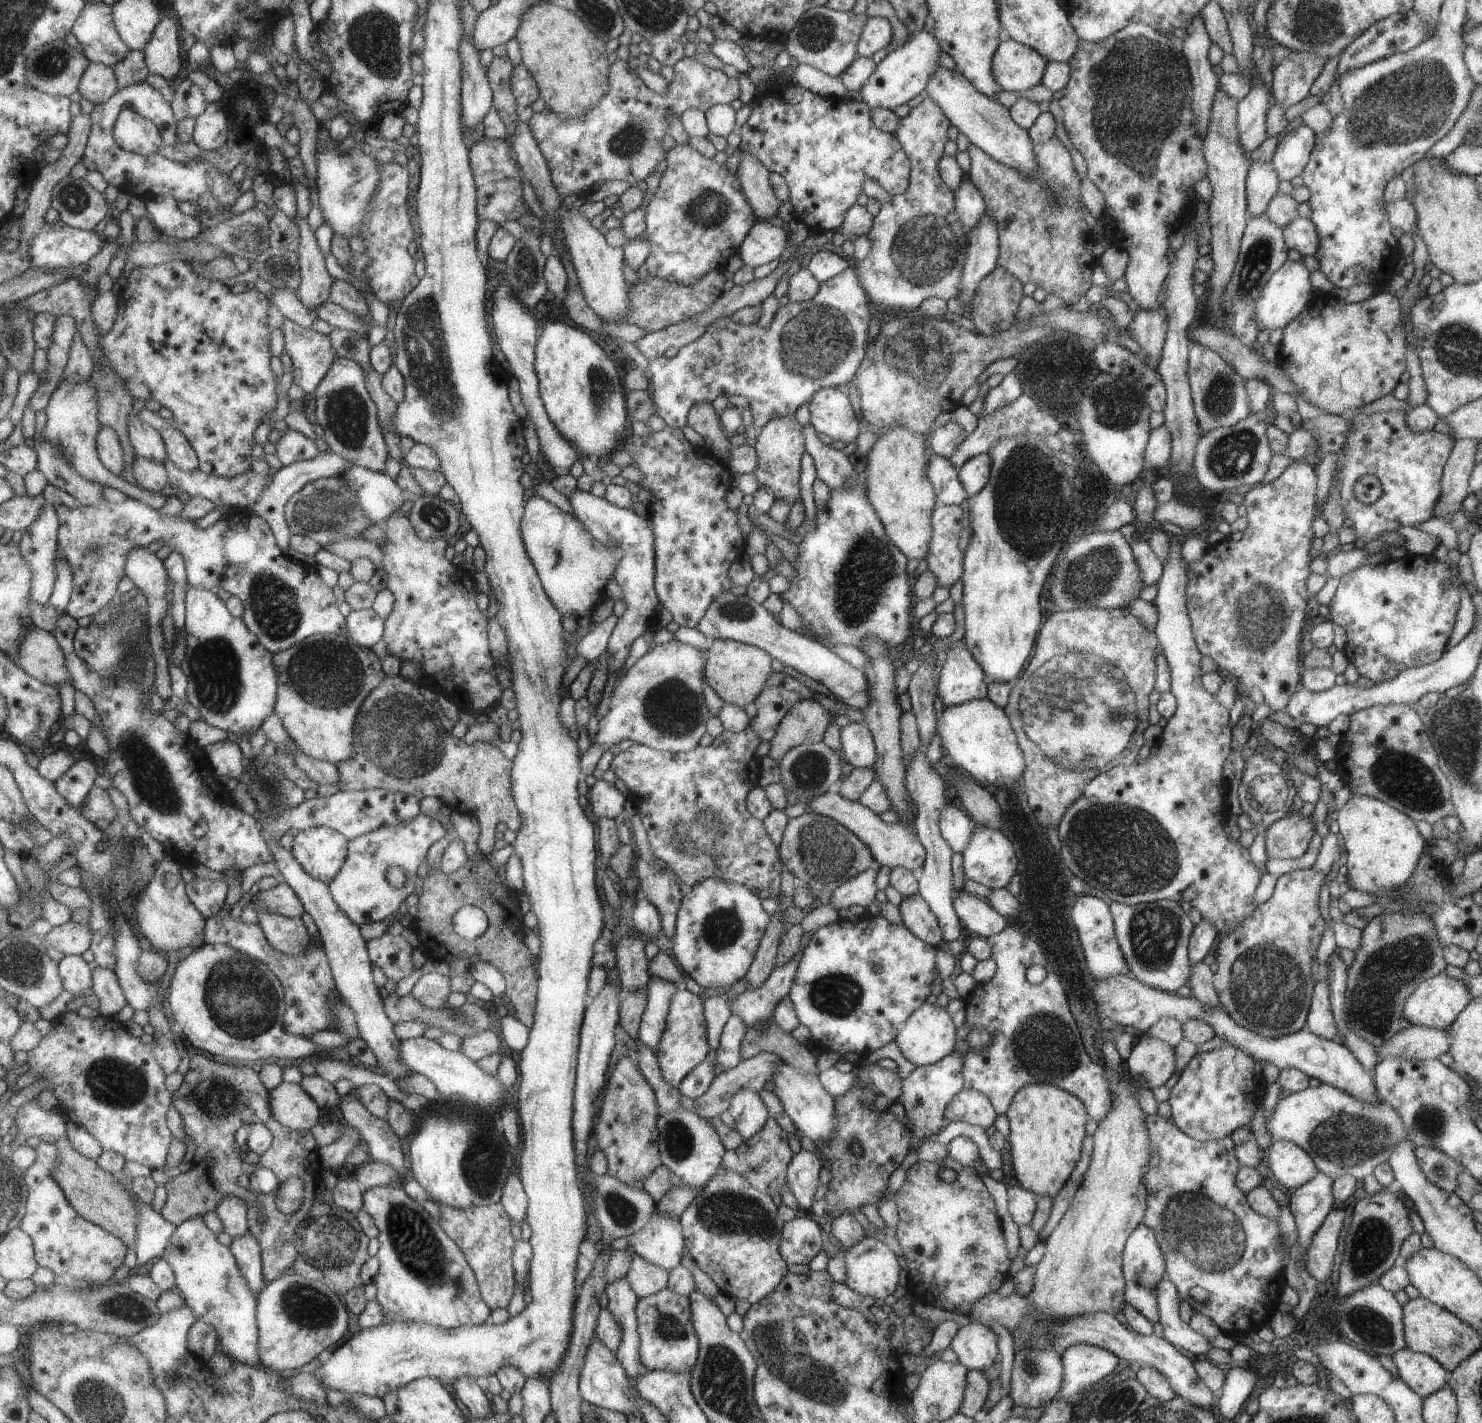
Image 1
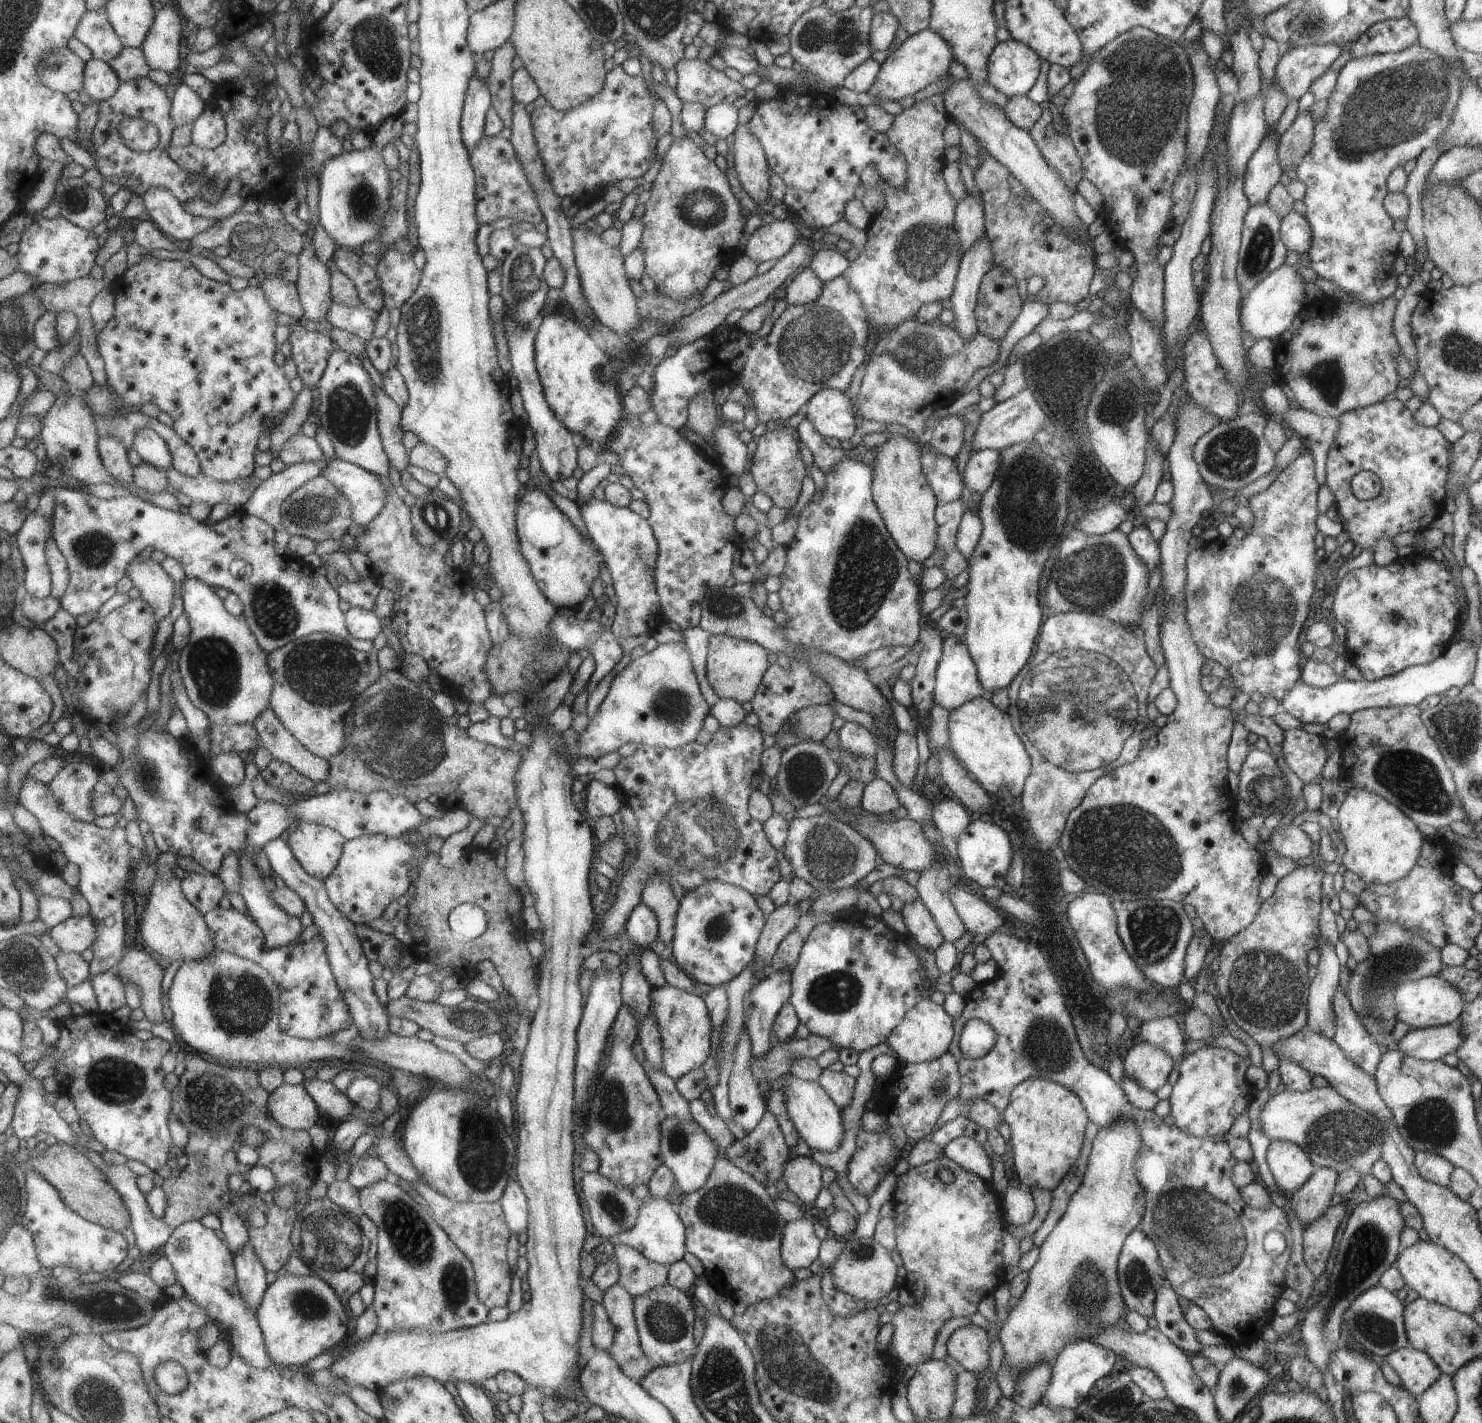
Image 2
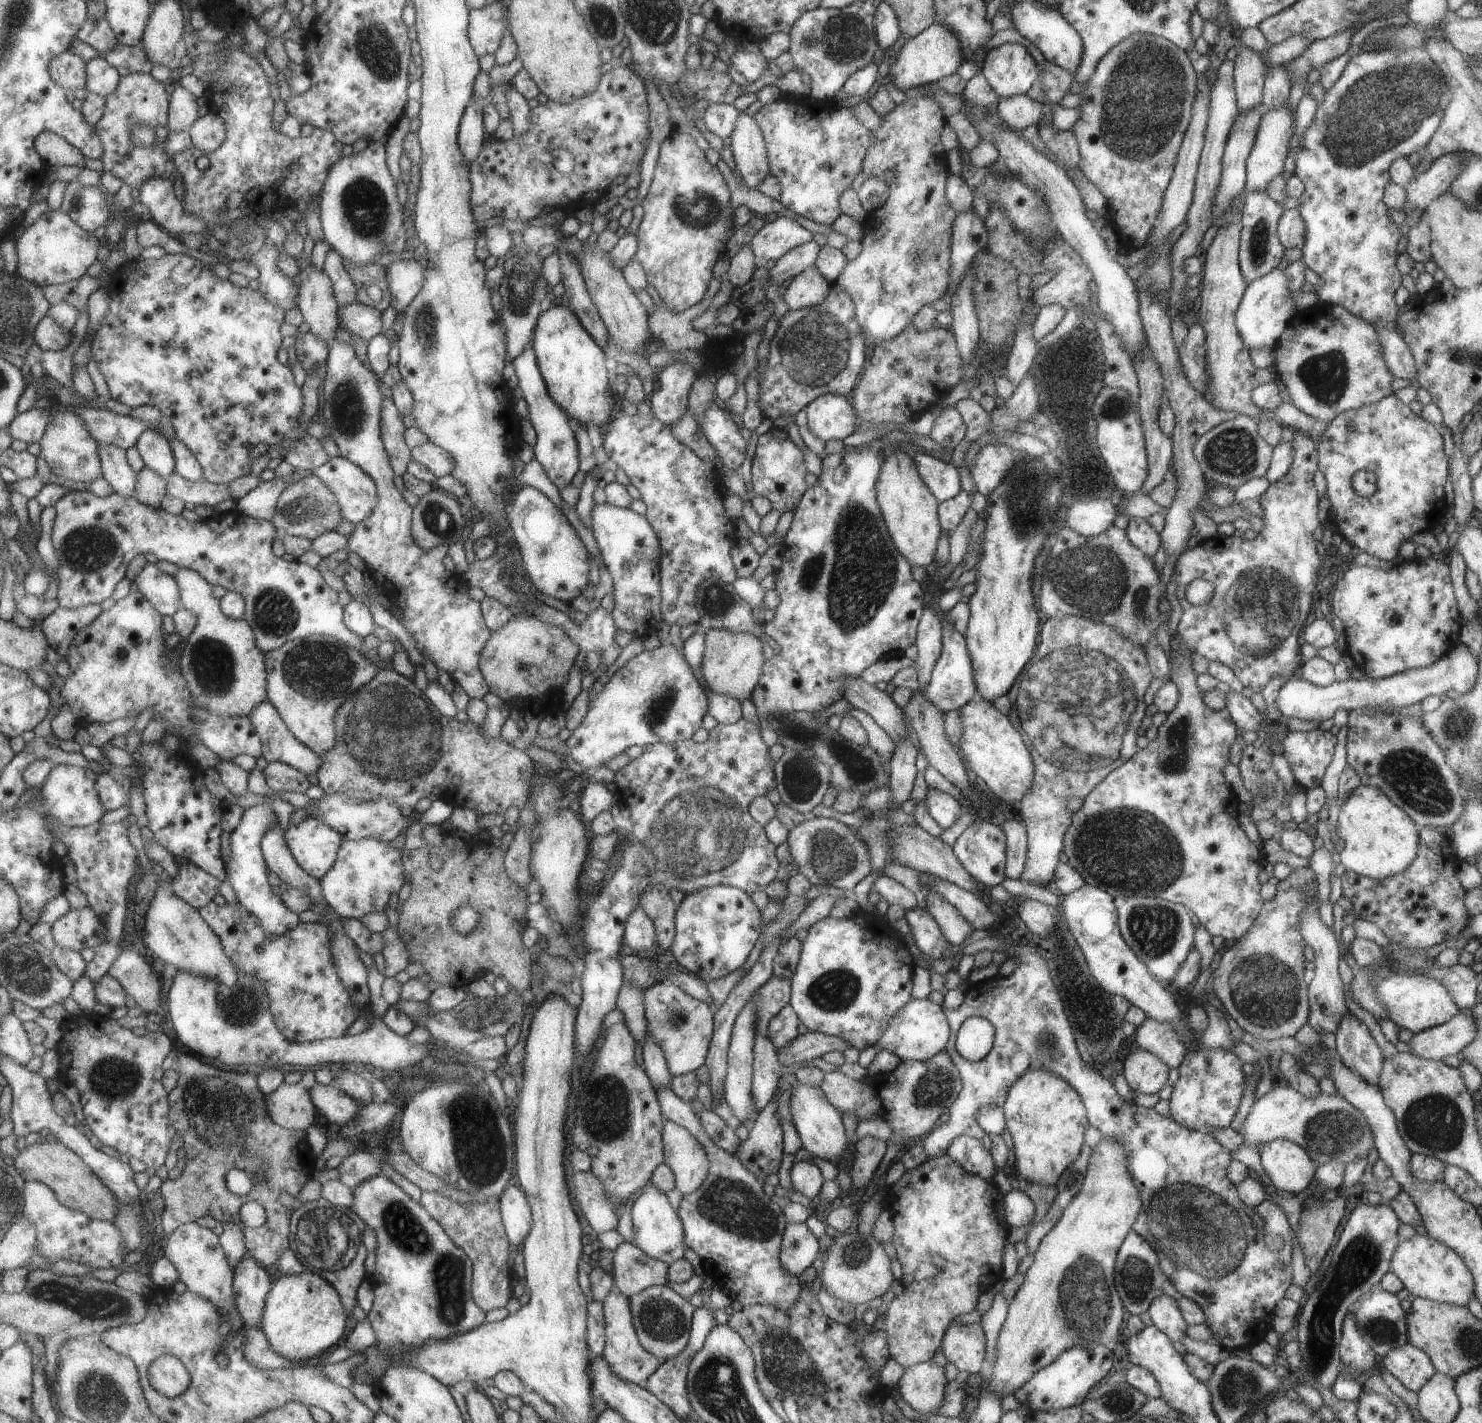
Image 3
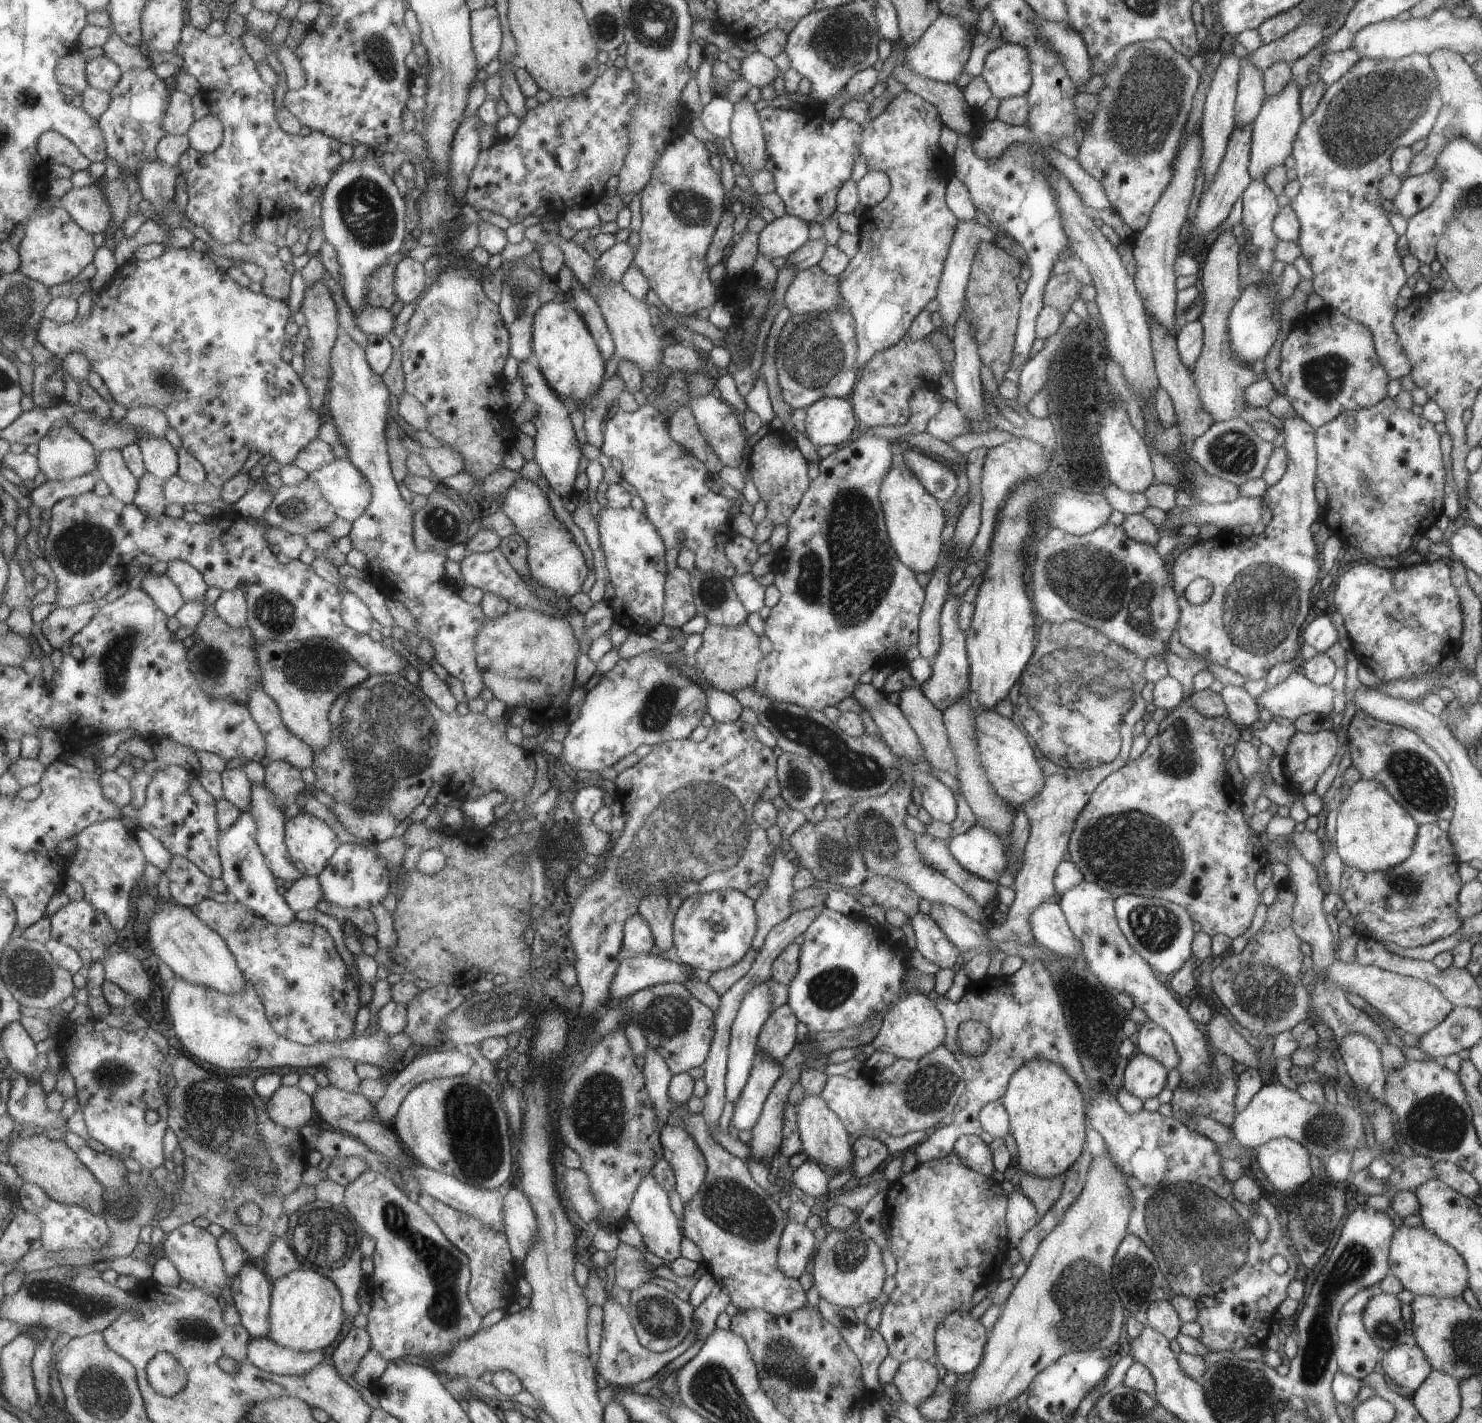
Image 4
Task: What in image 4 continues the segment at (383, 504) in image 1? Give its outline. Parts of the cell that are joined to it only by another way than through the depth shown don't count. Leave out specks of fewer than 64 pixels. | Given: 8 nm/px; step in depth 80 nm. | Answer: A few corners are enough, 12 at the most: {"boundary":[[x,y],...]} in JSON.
{"boundary":[[348,459],[308,474],[337,517],[354,522],[371,486]]}

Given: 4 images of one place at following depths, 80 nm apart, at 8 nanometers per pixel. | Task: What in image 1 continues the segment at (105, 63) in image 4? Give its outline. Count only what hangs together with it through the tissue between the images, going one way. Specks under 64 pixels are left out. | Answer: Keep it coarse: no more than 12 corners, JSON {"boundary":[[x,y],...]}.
{"boundary":[[91,63],[80,82],[81,98],[94,105],[120,91],[116,70]]}

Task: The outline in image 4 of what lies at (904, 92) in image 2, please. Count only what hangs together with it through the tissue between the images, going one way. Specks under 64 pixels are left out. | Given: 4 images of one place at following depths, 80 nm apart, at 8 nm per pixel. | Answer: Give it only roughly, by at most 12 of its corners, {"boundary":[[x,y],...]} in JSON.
{"boundary":[[940,12],[903,66],[953,83],[975,43],[969,26]]}

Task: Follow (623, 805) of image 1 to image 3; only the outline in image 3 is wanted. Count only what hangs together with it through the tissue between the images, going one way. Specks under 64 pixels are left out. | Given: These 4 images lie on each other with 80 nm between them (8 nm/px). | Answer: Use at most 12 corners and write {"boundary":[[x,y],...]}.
{"boundary":[[602,783],[579,792],[579,814],[588,824],[618,797]]}

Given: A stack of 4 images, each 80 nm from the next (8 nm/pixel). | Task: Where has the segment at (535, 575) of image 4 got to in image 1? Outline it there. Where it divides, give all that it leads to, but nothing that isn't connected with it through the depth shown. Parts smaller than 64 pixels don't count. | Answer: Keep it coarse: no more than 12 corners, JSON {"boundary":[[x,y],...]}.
{"boundary":[[533,493],[524,549],[561,616],[591,617],[620,559]]}

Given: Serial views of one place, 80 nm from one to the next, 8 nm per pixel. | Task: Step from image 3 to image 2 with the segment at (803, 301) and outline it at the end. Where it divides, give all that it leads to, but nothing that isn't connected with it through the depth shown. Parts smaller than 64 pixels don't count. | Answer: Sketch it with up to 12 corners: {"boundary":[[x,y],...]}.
{"boundary":[[807,266],[787,282],[789,305],[819,296],[822,281]]}

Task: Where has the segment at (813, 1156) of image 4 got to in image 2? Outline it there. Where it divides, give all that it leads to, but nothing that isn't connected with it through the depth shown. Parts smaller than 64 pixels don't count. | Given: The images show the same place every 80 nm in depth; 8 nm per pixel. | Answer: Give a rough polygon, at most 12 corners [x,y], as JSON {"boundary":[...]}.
{"boundary":[[817,1081],[780,1088],[803,1142],[835,1152],[841,1110]]}

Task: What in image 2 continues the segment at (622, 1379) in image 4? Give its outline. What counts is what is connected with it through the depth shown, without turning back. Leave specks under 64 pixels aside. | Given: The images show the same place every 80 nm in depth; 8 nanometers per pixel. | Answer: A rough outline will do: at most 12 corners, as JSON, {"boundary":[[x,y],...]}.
{"boundary":[[619,1283],[603,1293],[614,1328],[607,1352],[639,1382],[655,1366],[640,1349],[632,1303]]}

